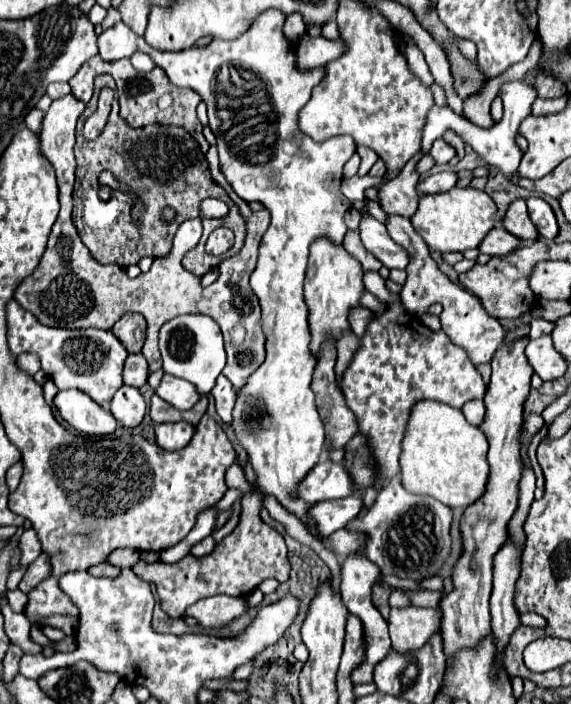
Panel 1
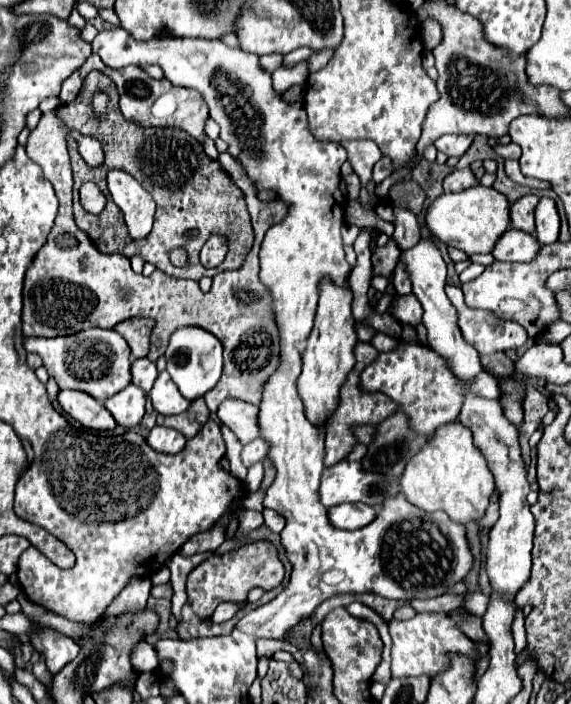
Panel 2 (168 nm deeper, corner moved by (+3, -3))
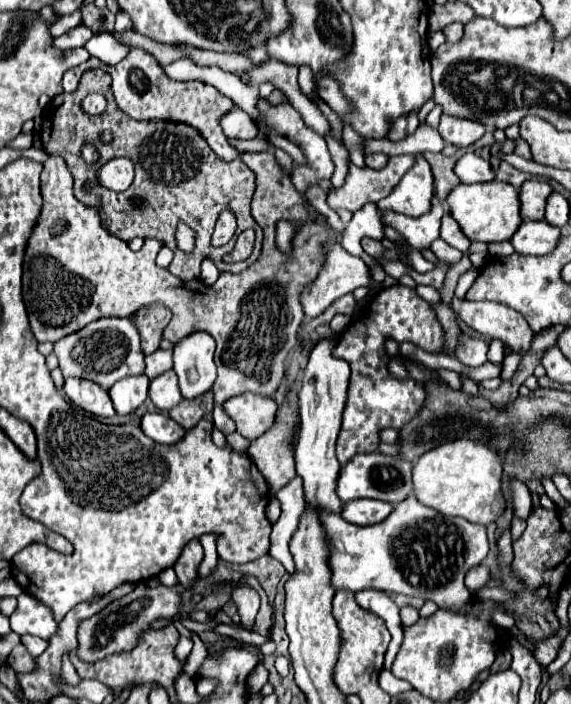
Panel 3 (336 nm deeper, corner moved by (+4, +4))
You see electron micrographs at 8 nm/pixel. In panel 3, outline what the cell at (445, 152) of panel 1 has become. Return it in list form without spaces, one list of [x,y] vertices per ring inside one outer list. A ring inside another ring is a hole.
[[[442,116],[438,132],[444,138],[444,142],[460,148],[460,146],[474,144],[484,134],[484,126],[480,122],[472,122],[464,118],[444,118]]]

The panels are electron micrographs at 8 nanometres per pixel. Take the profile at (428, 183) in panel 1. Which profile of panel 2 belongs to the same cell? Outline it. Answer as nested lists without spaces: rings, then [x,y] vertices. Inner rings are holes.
[[[469,167],[467,169],[455,169],[443,181],[445,191],[463,191],[463,189],[469,189],[473,185],[477,185],[477,179]]]

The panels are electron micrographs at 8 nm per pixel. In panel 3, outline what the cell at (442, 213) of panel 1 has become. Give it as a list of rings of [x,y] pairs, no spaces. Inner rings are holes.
[[[490,180],[484,184],[458,184],[446,196],[446,204],[450,206],[450,216],[458,222],[464,236],[472,242],[476,240],[490,244],[510,240],[522,222],[518,190],[508,182]]]

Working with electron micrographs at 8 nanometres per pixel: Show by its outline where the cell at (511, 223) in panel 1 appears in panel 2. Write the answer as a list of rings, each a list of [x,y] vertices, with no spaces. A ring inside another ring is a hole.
[[[525,195],[511,205],[511,225],[525,233],[535,233],[535,207],[539,195]]]

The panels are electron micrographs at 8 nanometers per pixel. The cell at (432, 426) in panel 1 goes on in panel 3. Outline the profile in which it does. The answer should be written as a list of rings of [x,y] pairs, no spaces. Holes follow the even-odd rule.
[[[458,438],[428,450],[414,462],[412,468],[414,496],[420,504],[438,510],[446,516],[462,516],[468,522],[490,524],[506,508],[502,488],[502,464],[500,460],[474,440]]]

